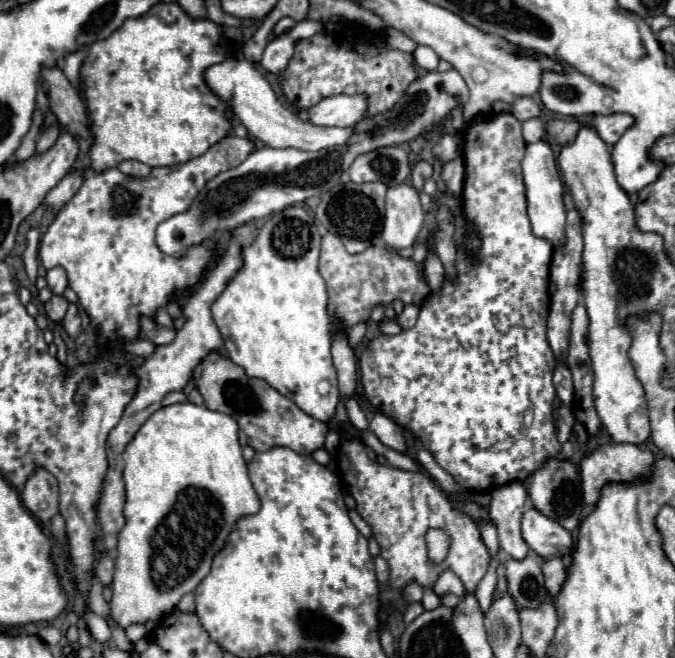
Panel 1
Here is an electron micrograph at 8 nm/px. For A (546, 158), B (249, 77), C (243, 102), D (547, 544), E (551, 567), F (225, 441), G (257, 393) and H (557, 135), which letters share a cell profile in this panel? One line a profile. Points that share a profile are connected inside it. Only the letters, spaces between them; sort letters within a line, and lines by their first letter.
A
B C
D
E
F
G
H

